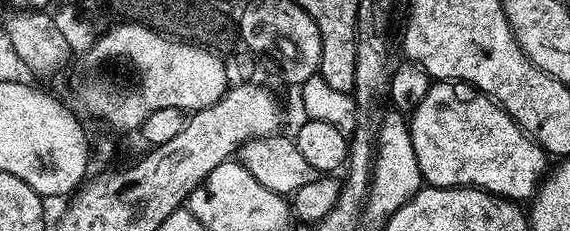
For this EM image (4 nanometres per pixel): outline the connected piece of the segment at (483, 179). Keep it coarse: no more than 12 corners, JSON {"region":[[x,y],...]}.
{"region":[[435,81],[408,125],[426,186],[530,200],[546,151]]}

